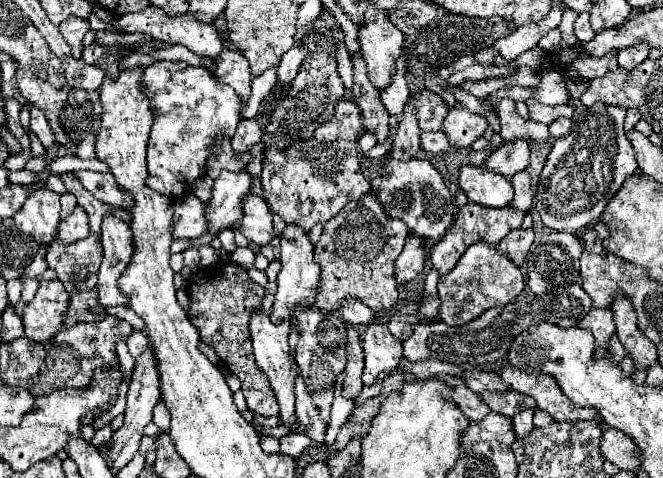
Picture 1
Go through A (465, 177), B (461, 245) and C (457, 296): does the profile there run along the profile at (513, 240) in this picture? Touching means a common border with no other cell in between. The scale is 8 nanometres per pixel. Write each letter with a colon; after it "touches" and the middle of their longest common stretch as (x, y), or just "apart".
A: apart
B: touches (508, 233)
C: touches (507, 256)

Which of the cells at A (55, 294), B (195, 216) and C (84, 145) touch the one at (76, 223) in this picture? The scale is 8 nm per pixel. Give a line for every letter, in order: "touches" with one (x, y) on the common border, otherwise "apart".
A: apart
B: apart
C: apart

